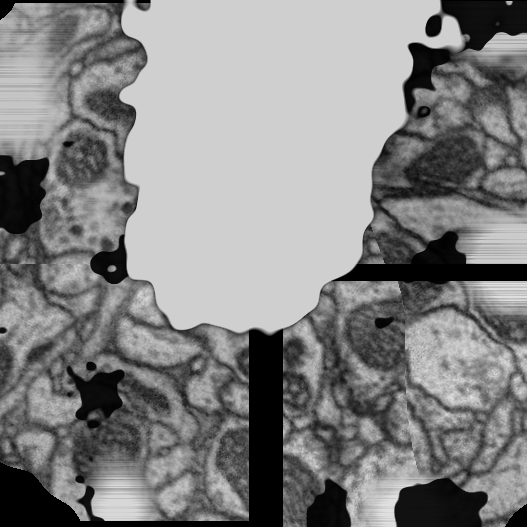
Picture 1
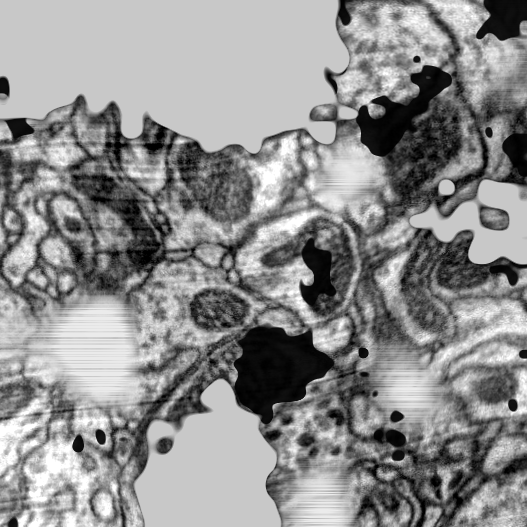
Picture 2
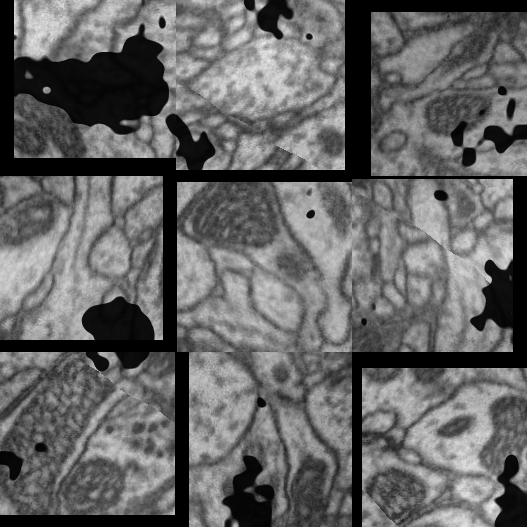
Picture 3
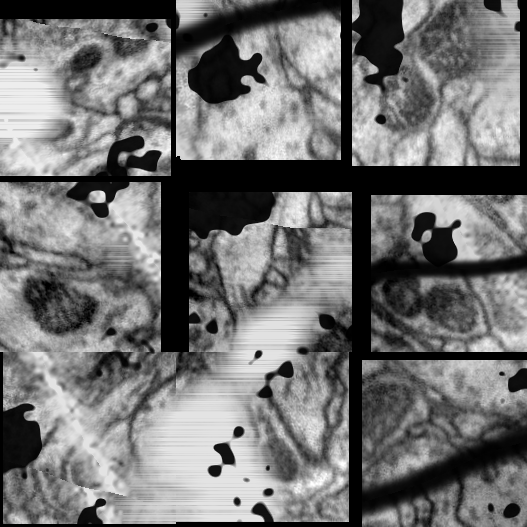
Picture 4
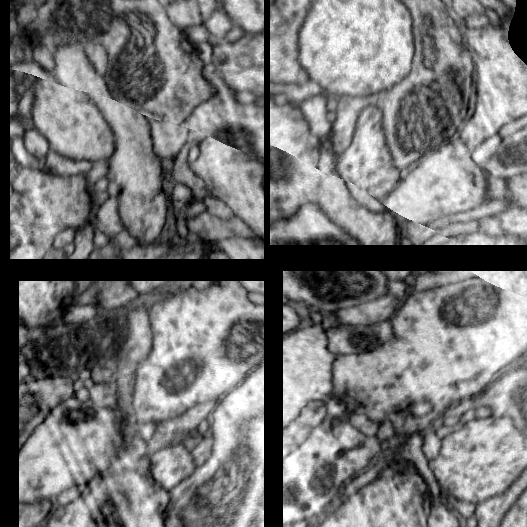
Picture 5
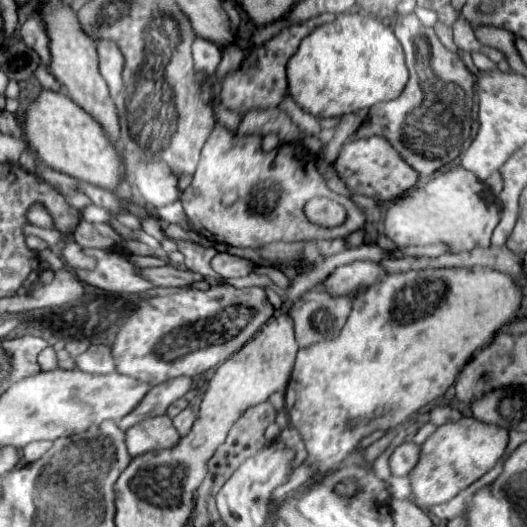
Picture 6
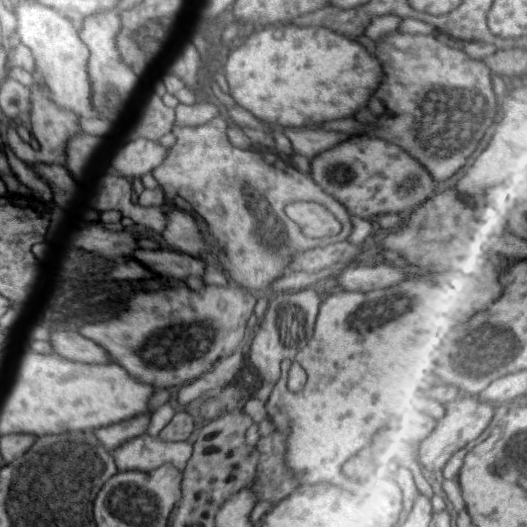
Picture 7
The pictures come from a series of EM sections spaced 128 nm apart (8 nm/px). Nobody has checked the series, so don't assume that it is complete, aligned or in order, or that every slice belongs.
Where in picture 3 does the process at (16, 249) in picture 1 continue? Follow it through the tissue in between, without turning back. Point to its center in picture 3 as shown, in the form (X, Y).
(227, 131)

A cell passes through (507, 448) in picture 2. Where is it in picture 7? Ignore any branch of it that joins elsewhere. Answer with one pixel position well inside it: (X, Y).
(467, 418)

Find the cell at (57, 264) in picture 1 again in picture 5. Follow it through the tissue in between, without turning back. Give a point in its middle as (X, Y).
(430, 444)

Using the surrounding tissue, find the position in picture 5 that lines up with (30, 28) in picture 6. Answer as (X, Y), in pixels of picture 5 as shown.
(20, 11)

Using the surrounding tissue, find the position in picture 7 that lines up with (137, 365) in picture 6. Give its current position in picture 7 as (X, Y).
(104, 363)

